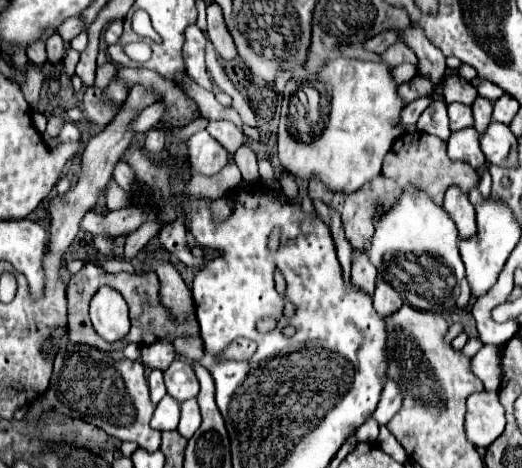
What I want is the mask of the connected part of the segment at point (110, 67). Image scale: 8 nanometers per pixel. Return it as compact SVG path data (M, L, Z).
M108 60L102 66L97 67L94 85L100 89L105 88L116 73L115 65Z

